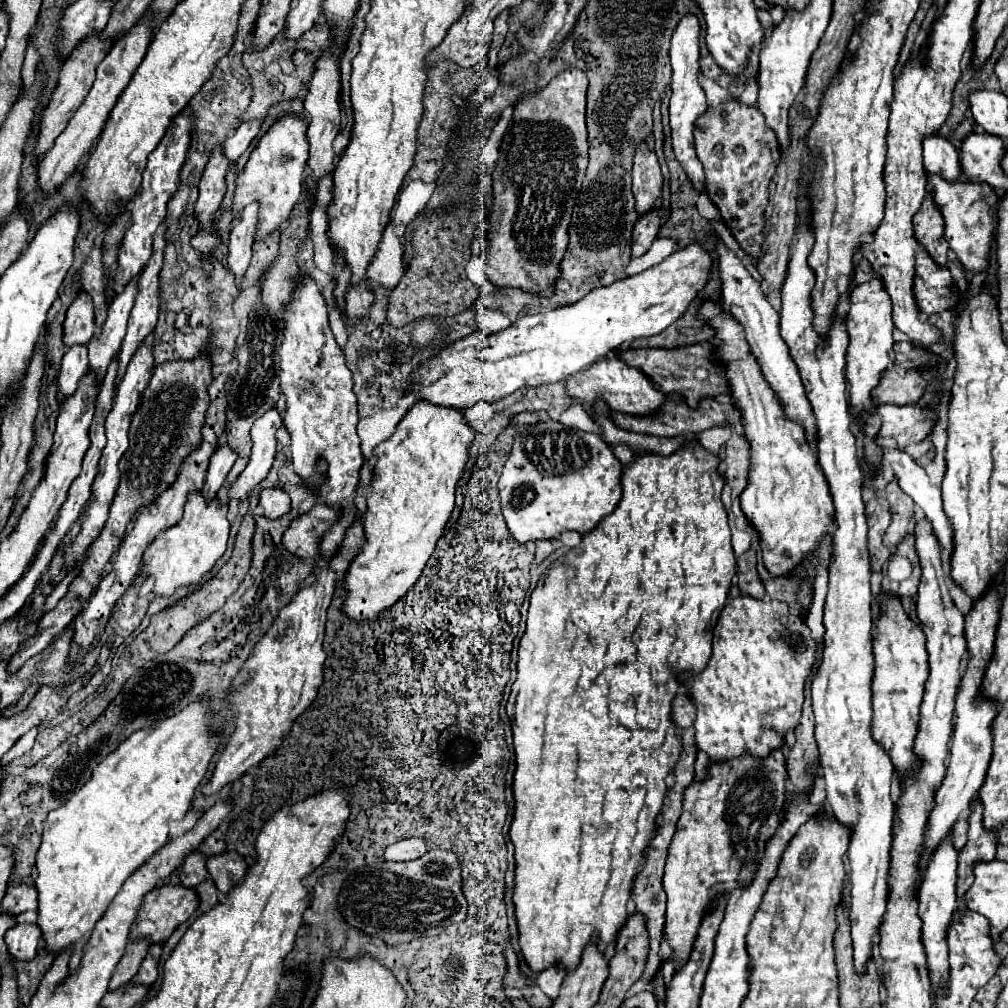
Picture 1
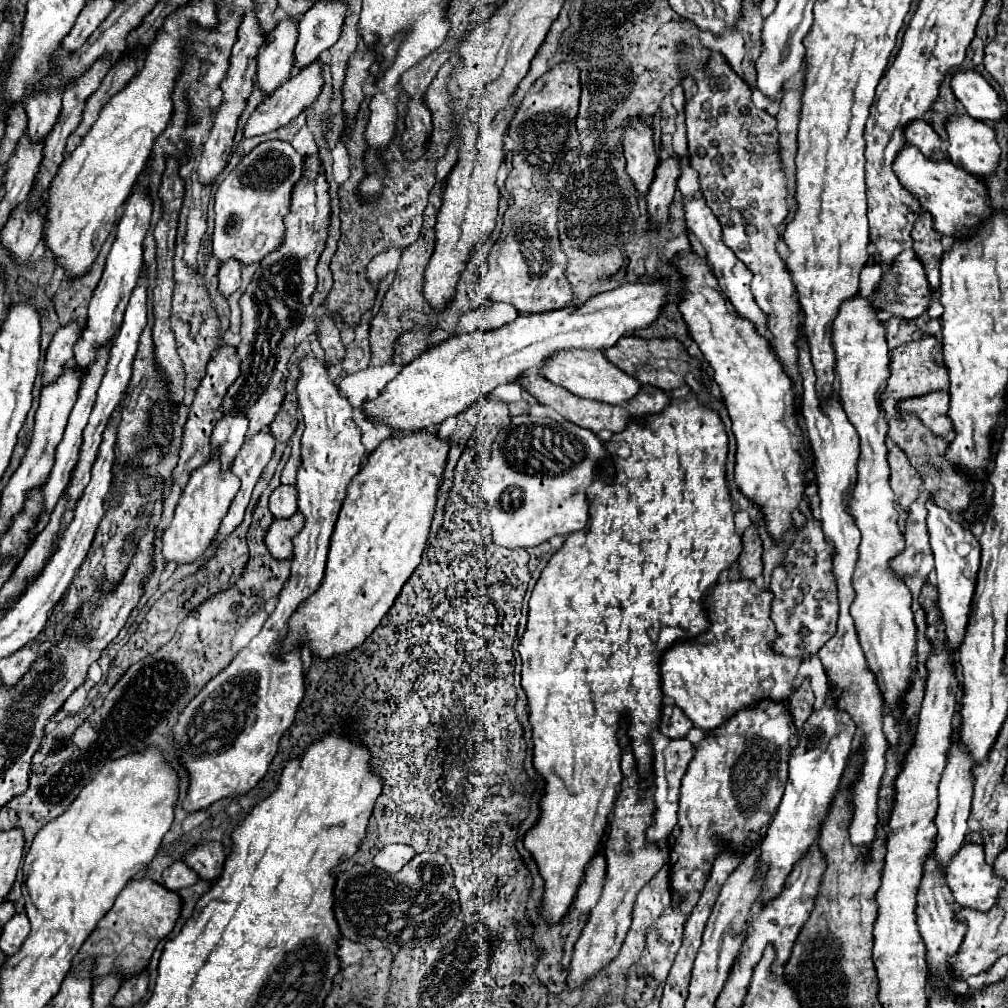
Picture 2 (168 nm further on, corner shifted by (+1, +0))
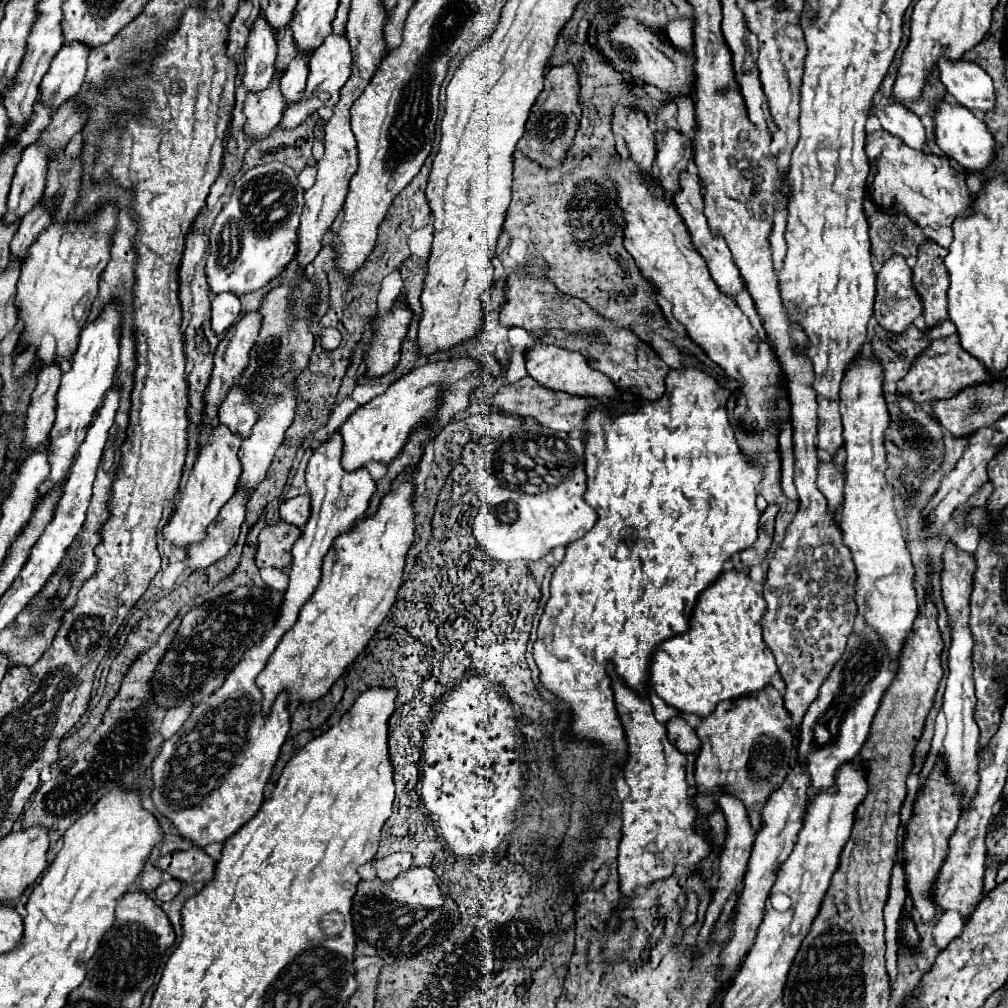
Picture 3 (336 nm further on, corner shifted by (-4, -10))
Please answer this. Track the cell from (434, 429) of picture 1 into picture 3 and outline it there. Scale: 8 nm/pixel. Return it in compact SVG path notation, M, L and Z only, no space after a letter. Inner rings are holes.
M411 469L405 473L403 483L395 483L391 491L379 501L379 507L373 517L361 519L347 533L339 535L331 549L327 551L321 567L319 587L313 591L311 599L299 609L295 625L281 637L277 649L267 659L267 665L257 675L257 687L263 693L261 709L263 715L271 713L271 705L279 693L287 693L287 701L311 703L323 697L331 685L343 675L343 671L357 659L357 655L365 649L381 621L387 617L397 591L403 583L403 563L405 555L415 537L413 523L413 475Z

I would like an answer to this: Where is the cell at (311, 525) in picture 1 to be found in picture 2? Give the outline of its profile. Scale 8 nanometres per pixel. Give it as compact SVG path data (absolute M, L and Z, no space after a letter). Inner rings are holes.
M294 513L288 519L274 521L270 525L270 531L266 537L266 543L268 543L272 557L292 559L292 555L294 555L292 539L294 539L294 535L298 535L298 531L302 531L302 527L304 527L304 515L302 513Z

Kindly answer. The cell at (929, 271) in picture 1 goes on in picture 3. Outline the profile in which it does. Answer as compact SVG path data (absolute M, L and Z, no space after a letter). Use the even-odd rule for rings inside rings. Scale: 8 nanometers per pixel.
M893 255L889 257L881 271L877 273L877 295L875 295L875 319L877 323L891 331L891 333L903 333L915 317L919 317L923 313L921 301L911 285L911 269L905 263L905 259L901 255Z

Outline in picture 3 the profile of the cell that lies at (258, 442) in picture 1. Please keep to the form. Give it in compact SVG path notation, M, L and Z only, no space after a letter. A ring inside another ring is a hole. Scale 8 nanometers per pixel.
M237 491L227 505L223 505L219 517L207 527L207 537L199 541L199 545L191 545L187 549L189 563L187 567L191 571L205 569L211 563L223 559L229 549L237 543L239 537L239 527L245 517L245 505L247 505L249 495L243 491Z

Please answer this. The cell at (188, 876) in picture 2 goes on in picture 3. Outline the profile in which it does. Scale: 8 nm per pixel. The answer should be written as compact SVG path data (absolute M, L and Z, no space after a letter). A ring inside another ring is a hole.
M169 879L169 881L165 881L165 883L161 883L157 889L155 889L155 899L157 901L171 901L177 893L179 893L179 889L181 889L181 883L177 881L177 879Z

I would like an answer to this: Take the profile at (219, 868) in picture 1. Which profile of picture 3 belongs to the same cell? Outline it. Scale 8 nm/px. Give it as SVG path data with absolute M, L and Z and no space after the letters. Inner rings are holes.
M197 847L187 851L173 851L153 863L157 869L167 871L181 883L209 883L215 871L215 861Z

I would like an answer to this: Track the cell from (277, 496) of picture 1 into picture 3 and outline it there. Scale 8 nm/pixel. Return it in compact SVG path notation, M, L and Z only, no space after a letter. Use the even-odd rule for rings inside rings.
M299 495L299 497L283 501L281 519L285 523L293 523L297 527L303 527L311 515L311 501L309 499L311 499L309 495Z

